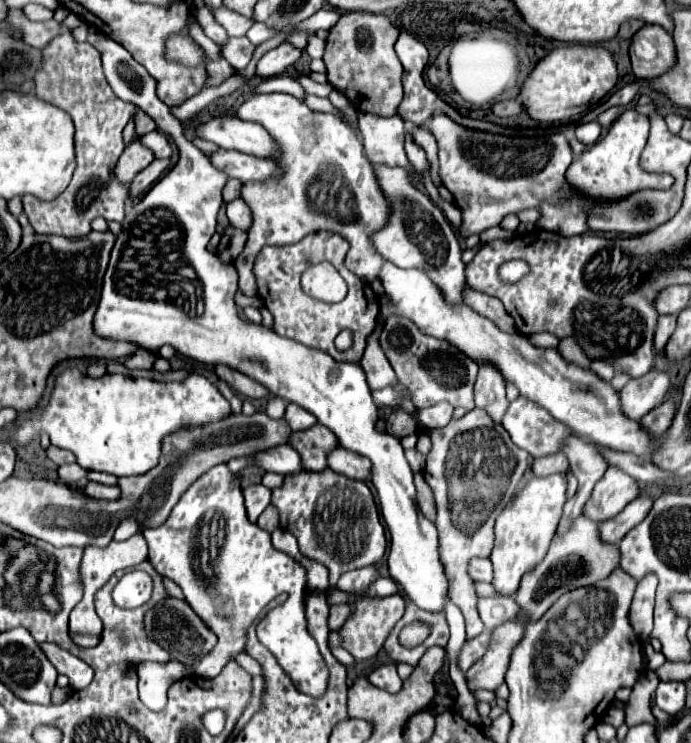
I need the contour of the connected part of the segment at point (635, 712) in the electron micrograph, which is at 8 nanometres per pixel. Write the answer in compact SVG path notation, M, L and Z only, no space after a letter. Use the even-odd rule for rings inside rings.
M651 670L641 672L639 680L633 686L629 702L627 702L627 718L625 718L627 726L641 724L641 722L649 722L649 724L657 726L657 718L651 714L651 706L649 706L655 688L657 688L655 672L651 672Z

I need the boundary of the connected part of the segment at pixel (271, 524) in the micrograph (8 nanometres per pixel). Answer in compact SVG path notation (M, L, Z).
M273 506L265 508L265 512L263 512L263 514L259 516L259 520L257 520L257 526L259 526L259 528L263 528L263 530L267 530L267 532L277 530L277 526L279 526L279 516L277 516L277 510L275 510Z

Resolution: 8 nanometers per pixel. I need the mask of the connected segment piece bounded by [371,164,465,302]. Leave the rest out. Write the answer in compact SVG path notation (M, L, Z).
M373 164L377 172L377 180L381 190L389 200L393 200L393 216L389 216L389 224L385 228L373 232L373 248L389 262L399 268L419 268L429 274L429 278L443 290L447 300L463 302L461 294L465 288L465 264L461 260L461 246L455 230L449 220L441 212L439 206L431 202L431 198L419 192L407 178L403 168L391 168L383 164Z

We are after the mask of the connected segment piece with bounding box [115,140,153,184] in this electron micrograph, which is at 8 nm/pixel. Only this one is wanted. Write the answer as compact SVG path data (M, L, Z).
M135 140L133 144L129 144L125 148L125 152L121 154L119 162L117 162L117 180L121 180L123 184L125 182L131 182L145 166L149 166L149 162L153 160L153 154L151 150L147 150L145 146L141 146L139 140Z

